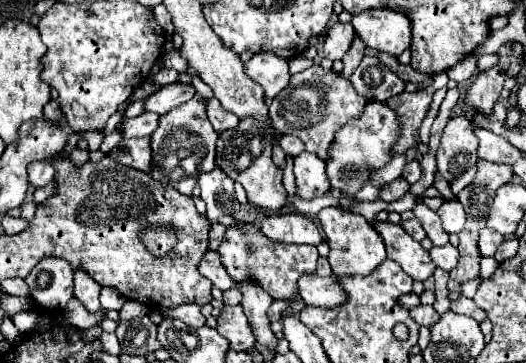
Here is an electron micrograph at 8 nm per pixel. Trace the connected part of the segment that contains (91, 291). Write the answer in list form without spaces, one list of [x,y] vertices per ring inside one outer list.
[[[80,269],[74,271],[74,297],[76,297],[90,313],[96,313],[98,309],[102,309],[102,307],[100,307],[100,301],[98,301],[100,291],[102,291],[102,287],[100,287],[88,273],[84,273],[84,271],[80,271]]]

